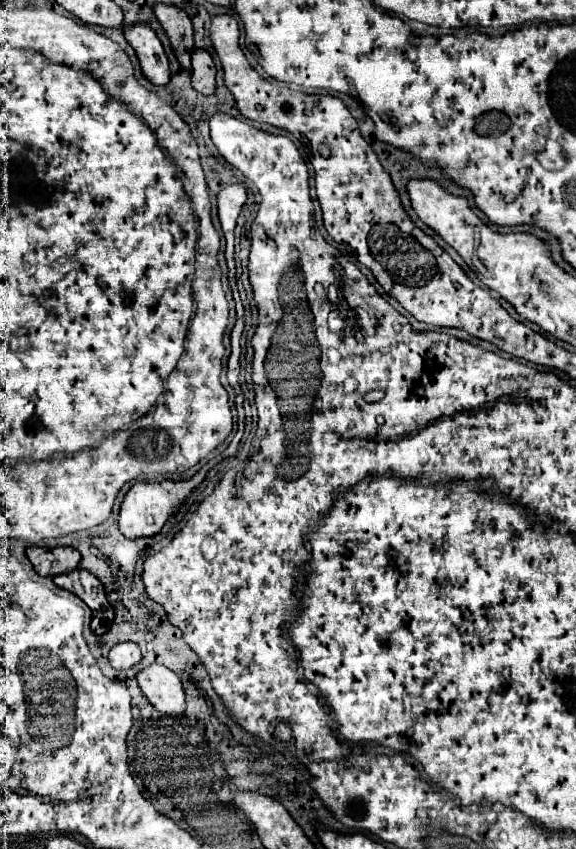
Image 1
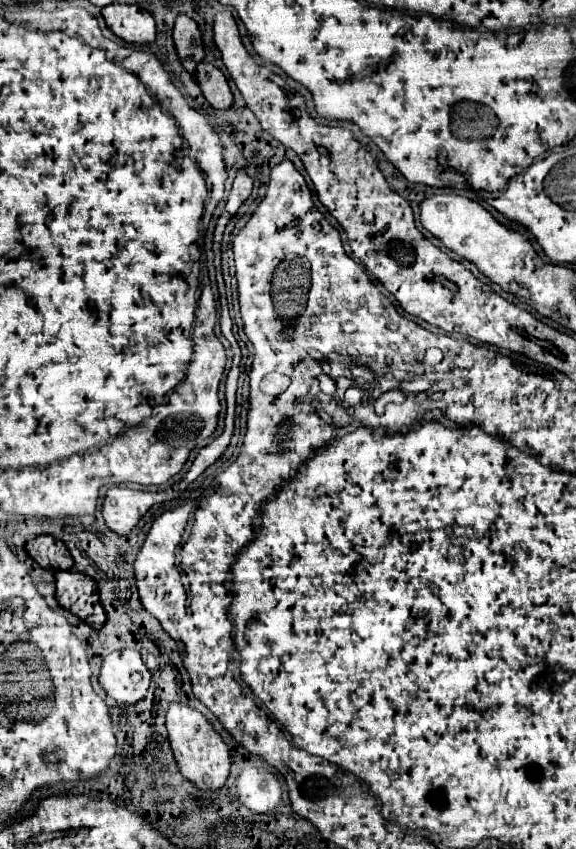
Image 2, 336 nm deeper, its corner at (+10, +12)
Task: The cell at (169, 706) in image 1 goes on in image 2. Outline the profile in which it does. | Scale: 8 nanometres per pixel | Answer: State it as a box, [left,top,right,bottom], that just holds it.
[167,702,229,792]

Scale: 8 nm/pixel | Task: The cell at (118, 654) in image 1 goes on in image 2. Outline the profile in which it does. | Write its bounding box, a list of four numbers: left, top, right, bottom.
[99,650,151,704]

